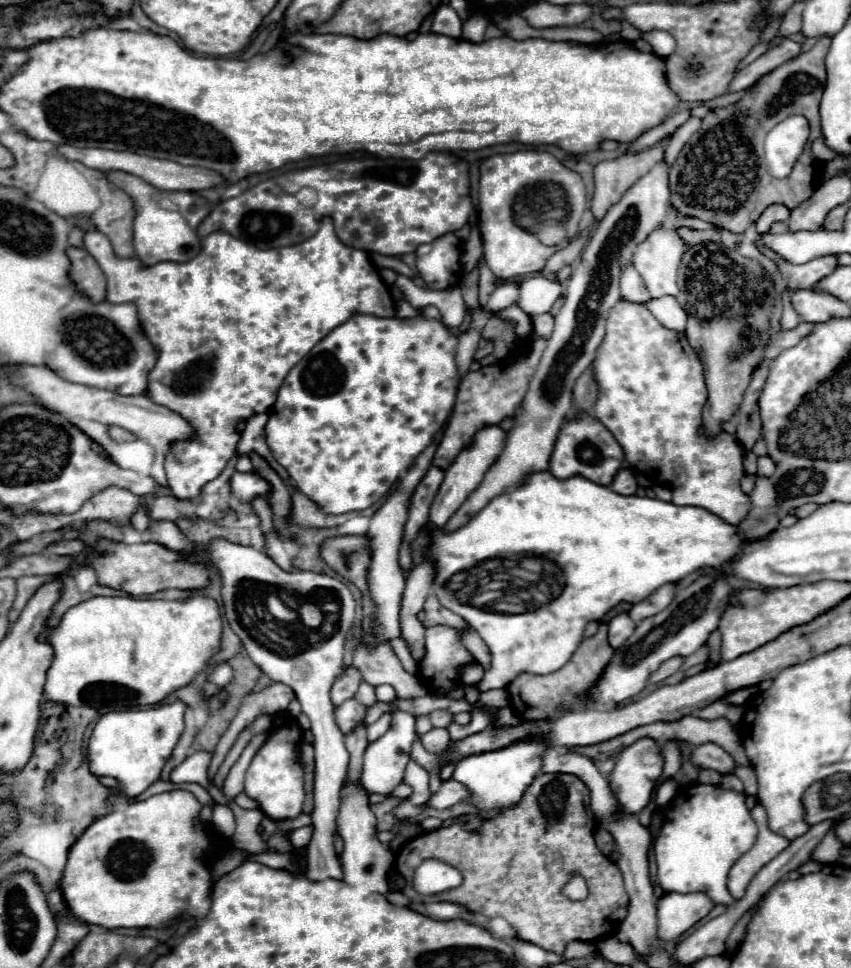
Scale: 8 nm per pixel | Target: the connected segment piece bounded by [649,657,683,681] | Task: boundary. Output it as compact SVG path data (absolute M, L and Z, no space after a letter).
M673 657L673 659L667 659L665 663L661 663L661 667L649 677L651 681L663 681L667 677L671 677L679 667L683 665L683 657Z

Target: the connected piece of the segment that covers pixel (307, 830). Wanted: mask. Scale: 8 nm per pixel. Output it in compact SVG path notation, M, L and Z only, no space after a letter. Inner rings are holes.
M307 825L307 827L299 827L299 829L291 831L291 833L289 833L289 839L291 839L291 843L293 843L295 847L305 847L305 845L309 843L311 835L313 835L313 827Z

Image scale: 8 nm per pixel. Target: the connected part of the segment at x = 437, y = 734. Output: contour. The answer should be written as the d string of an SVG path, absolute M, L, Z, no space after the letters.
M439 729L439 731L429 731L429 733L421 735L423 747L425 747L427 751L431 751L431 753L441 753L441 751L449 745L449 741L451 741L449 731L443 731L443 729Z

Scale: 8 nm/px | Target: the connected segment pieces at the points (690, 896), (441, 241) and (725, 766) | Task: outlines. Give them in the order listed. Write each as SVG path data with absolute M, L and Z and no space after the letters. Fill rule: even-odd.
M665 893L657 901L657 937L673 943L689 927L701 921L713 909L705 893Z
M445 233L433 243L421 245L415 251L417 271L429 289L449 289L455 287L461 273L461 241L455 233Z
M715 743L695 745L695 749L691 751L691 763L699 769L707 767L707 769L715 769L719 773L727 773L731 767L735 767L733 759Z

